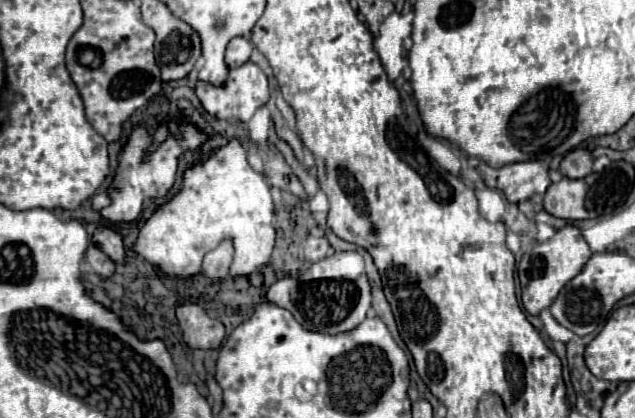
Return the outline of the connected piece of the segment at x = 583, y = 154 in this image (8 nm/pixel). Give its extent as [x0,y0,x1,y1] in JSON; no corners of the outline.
[559,149,593,179]

